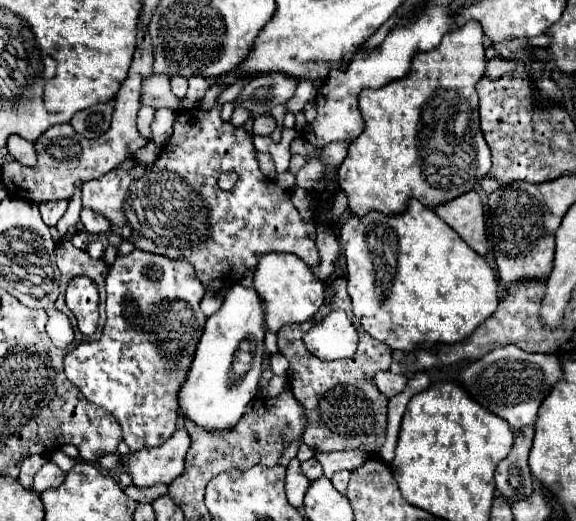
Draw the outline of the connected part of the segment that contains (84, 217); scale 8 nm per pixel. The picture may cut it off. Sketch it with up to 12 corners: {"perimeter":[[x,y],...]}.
{"perimeter":[[82,208],[80,222],[88,232],[106,234],[110,222],[90,208]]}

